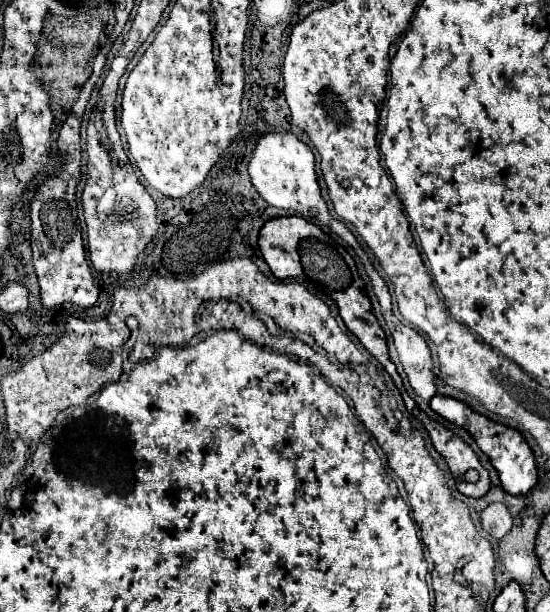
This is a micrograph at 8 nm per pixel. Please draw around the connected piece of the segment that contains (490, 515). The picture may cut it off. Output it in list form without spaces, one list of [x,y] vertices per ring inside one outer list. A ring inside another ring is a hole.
[[[492,503],[488,505],[482,515],[480,515],[482,529],[490,533],[494,539],[502,539],[510,529],[512,529],[512,517],[502,503]]]

